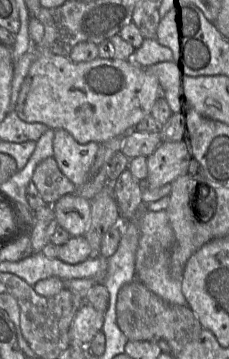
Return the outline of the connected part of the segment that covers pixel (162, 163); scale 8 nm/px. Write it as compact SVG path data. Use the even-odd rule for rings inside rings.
M183 136L181 141L174 142L161 142L157 148L146 158L147 165L147 186L151 188L162 187L167 184L171 184L176 178L186 173L186 168L189 163L189 155L183 143Z

